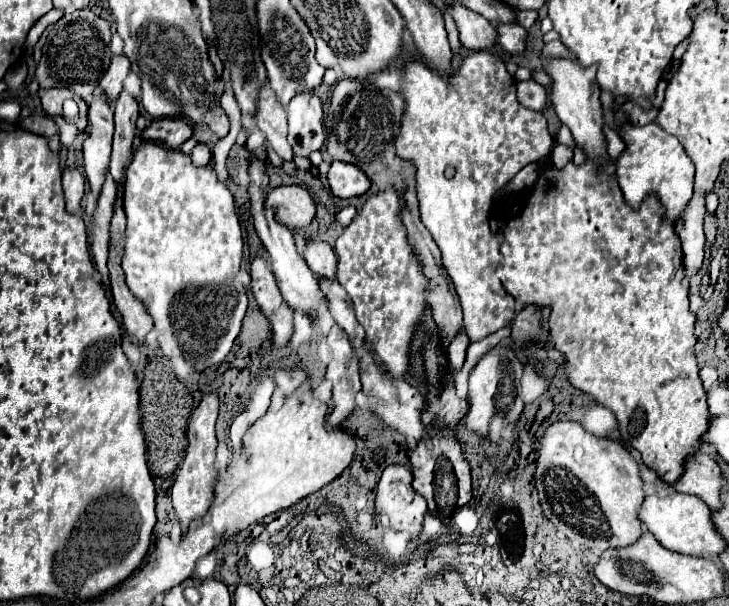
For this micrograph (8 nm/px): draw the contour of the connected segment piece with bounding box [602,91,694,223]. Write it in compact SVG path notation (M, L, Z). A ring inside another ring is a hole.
M602 91L602 107L604 107L604 117L606 117L610 129L614 129L620 135L620 139L626 143L626 149L616 159L616 177L618 177L618 185L624 193L626 205L632 209L638 209L648 195L654 195L664 209L664 215L662 215L664 221L676 223L686 213L688 201L694 195L692 159L686 155L680 141L676 137L672 137L668 131L664 131L660 125L648 123L644 127L634 127L628 123L620 123L616 119L614 97L610 97L610 93L606 93L606 91Z

